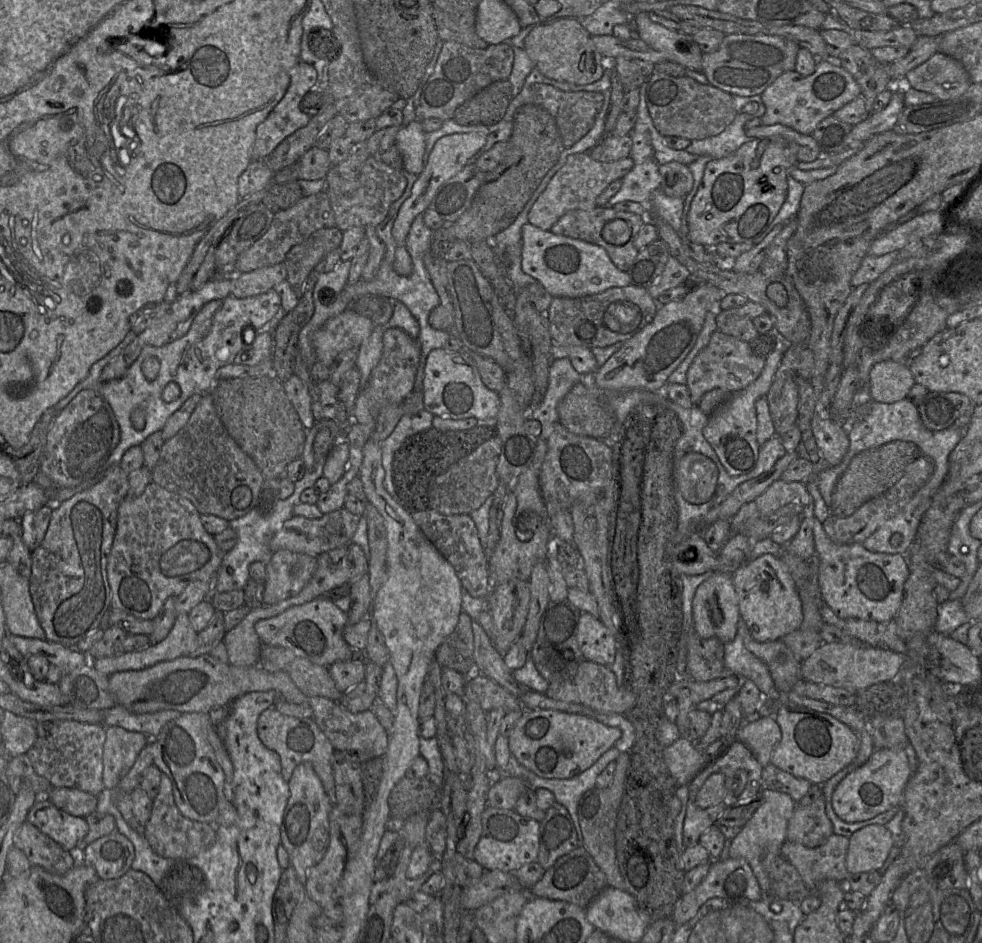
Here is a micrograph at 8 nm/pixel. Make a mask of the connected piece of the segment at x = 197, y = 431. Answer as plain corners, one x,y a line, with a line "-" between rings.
211,393
202,394
188,422
179,432
165,441
157,464
152,470
152,482
188,499
200,514
213,515
232,521
257,506
264,477
252,460
226,431
218,416

